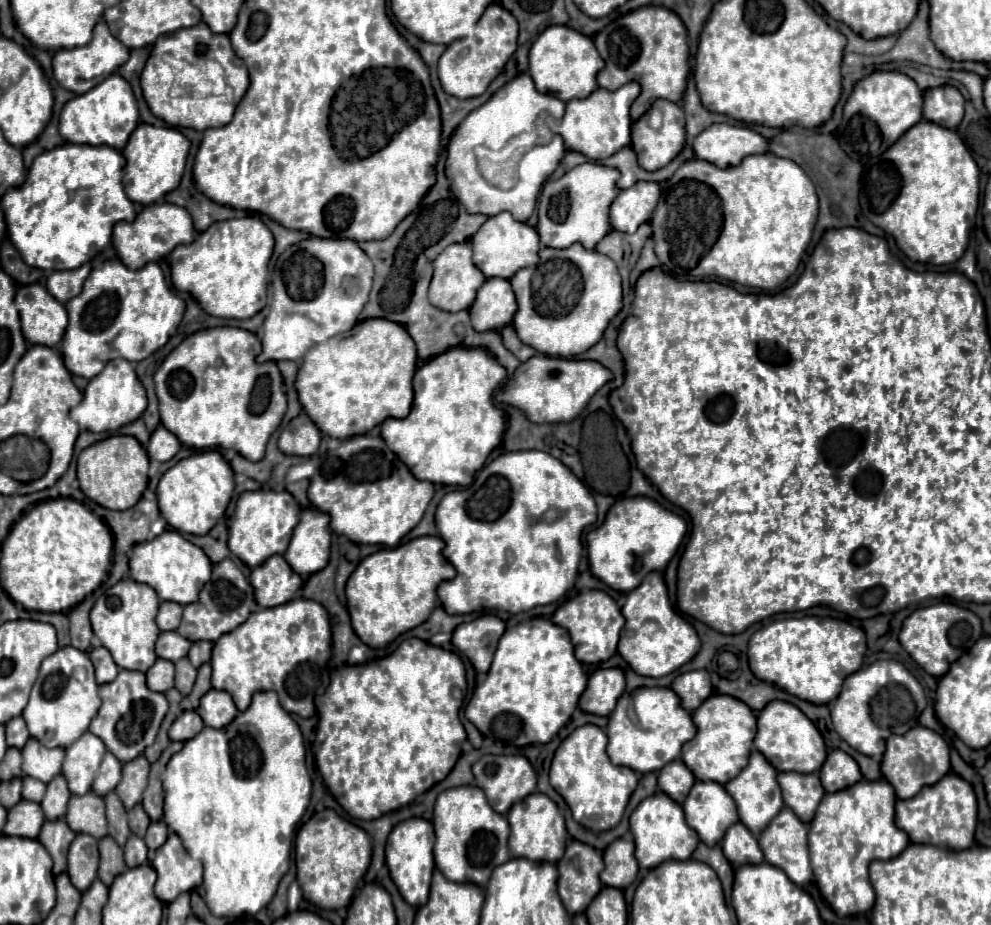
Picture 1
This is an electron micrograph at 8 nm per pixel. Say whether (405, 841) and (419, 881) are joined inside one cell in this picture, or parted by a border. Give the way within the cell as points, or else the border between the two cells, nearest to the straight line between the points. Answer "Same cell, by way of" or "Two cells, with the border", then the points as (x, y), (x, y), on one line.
Same cell, by way of (417, 857)

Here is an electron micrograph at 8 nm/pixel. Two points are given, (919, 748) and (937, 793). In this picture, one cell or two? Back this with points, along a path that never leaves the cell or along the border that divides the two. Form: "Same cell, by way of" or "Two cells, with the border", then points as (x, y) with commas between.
Two cells, with the border (897, 799), (913, 798), (924, 786), (935, 784), (936, 782), (938, 782), (940, 778), (943, 778), (951, 770)

